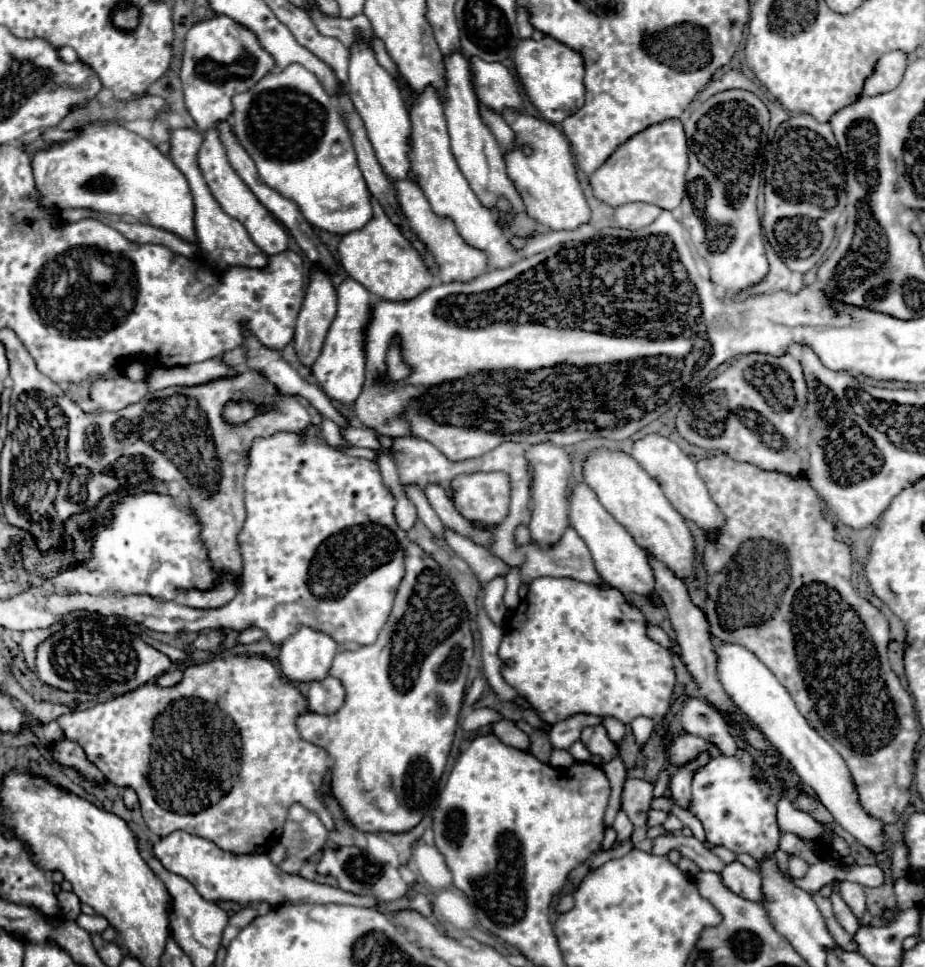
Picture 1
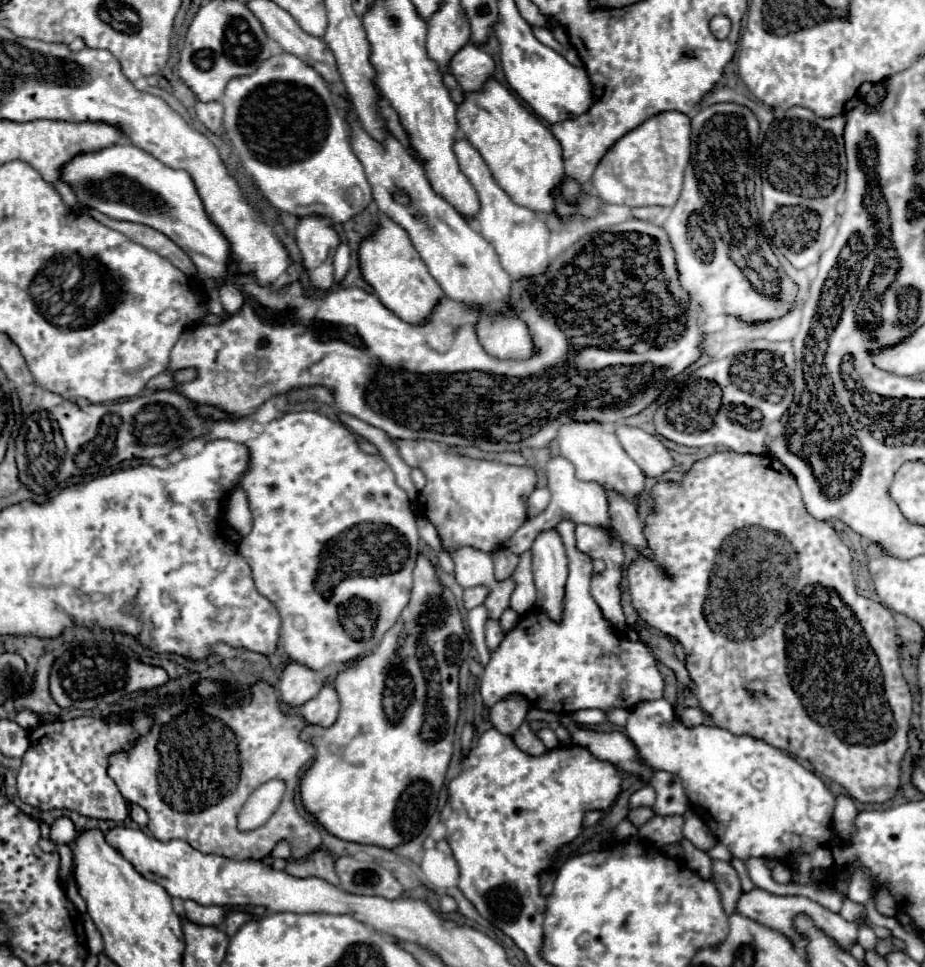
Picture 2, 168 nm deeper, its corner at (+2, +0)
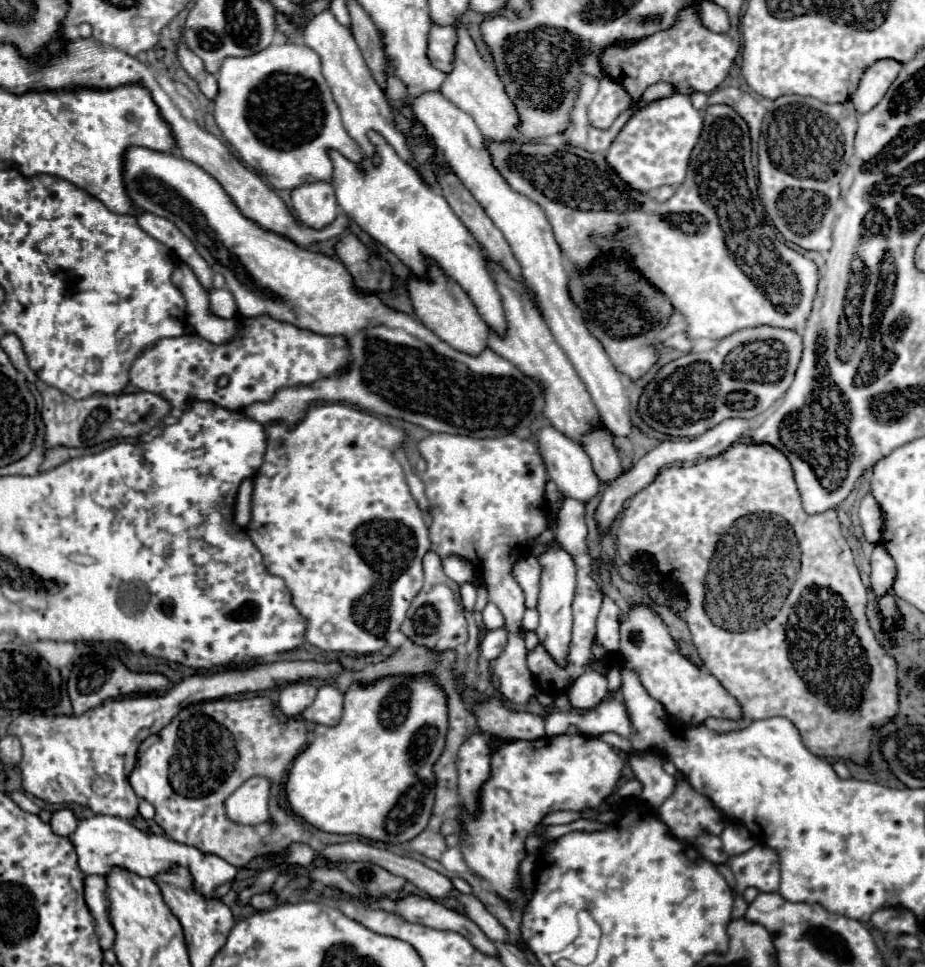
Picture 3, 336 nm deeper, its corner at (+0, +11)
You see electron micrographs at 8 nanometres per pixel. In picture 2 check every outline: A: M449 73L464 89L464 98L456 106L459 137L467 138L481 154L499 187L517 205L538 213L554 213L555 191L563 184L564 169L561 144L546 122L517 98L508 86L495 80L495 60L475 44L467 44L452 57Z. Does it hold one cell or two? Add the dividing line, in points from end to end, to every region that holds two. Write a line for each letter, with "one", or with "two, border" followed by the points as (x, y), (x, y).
A: two, border (494, 78), (492, 77), (482, 89), (466, 92)

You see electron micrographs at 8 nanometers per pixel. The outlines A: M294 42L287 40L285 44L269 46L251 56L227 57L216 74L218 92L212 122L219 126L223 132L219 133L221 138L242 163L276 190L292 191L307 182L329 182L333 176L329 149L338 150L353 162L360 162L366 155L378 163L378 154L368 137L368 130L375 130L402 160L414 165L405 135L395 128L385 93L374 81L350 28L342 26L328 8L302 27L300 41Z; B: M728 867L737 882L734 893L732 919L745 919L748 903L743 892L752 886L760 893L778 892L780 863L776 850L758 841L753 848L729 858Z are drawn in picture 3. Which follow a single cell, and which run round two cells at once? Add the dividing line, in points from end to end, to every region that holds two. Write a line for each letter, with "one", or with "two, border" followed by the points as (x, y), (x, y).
A: two, border (300, 42), (312, 49), (319, 58), (321, 73), (339, 110), (342, 126), (364, 154)
B: one

